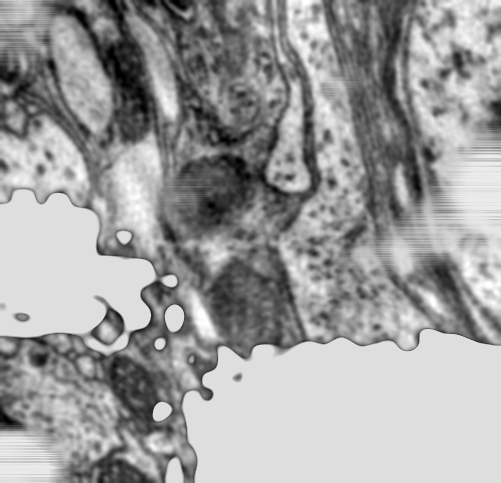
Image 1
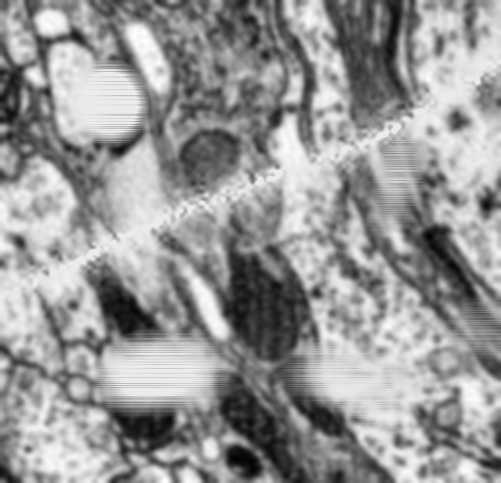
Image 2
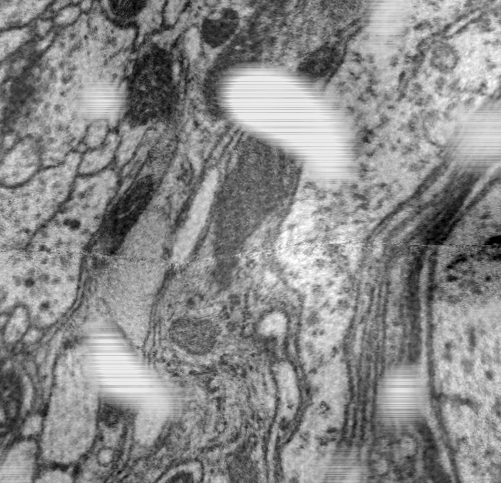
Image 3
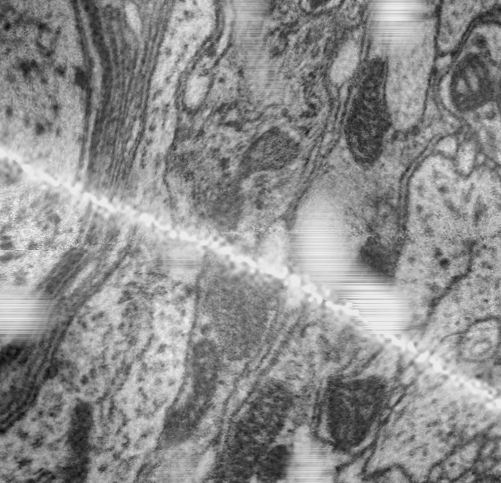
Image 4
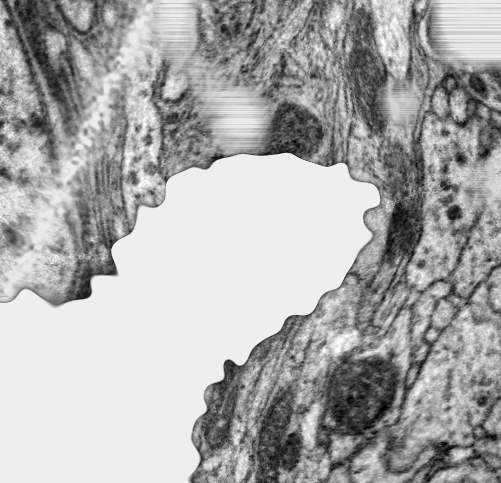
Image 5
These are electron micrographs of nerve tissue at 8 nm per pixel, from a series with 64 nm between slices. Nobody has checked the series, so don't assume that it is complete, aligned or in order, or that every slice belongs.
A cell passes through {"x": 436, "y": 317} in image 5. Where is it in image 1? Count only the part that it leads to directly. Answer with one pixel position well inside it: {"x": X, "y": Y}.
{"x": 86, "y": 365}

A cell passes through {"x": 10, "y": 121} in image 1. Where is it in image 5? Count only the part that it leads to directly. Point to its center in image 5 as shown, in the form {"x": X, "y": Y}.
{"x": 458, "y": 104}

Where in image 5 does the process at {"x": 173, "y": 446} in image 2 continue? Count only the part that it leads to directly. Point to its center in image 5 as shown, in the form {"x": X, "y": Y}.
{"x": 344, "y": 446}

